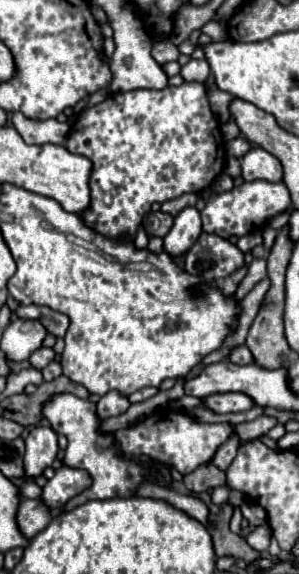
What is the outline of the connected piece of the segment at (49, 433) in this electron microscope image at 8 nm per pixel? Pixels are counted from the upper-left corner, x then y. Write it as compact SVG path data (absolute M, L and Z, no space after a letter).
M34 427L26 435L24 455L24 477L36 479L46 467L52 465L58 453L56 433L50 427Z

